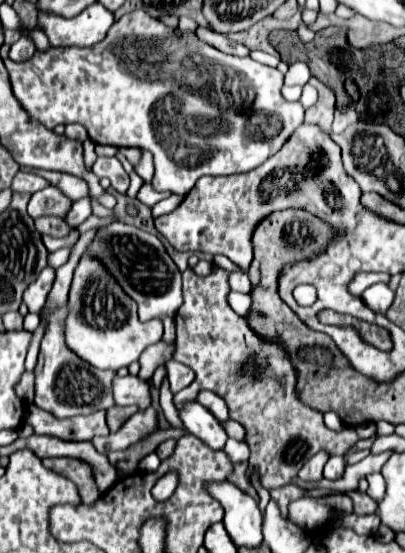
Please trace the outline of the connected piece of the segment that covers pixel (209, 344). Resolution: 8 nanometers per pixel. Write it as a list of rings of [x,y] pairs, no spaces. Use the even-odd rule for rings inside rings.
[[[214,266],[208,276],[198,276],[192,270],[186,270],[182,274],[182,292],[184,304],[176,314],[176,350],[172,358],[192,368],[196,378],[188,388],[174,394],[176,408],[180,410],[186,402],[194,402],[202,390],[210,390],[224,398],[232,420],[246,428],[246,442],[252,450],[248,476],[258,468],[266,490],[288,484],[296,478],[302,464],[320,450],[326,450],[332,456],[344,456],[344,452],[358,440],[356,432],[336,432],[326,428],[322,414],[308,404],[302,404],[296,390],[298,374],[290,356],[286,356],[284,344],[274,344],[274,340],[258,336],[258,332],[246,324],[246,316],[232,310],[228,302],[228,272],[220,266]],[[266,342],[274,344],[278,352],[262,352]],[[252,354],[254,358],[250,358]],[[244,364],[262,364],[262,370],[258,374],[244,374]]]

